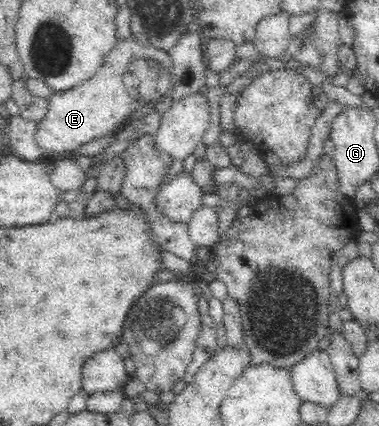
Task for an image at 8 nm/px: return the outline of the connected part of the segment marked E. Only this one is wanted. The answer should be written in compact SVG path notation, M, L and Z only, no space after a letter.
M133 34L133 37L116 41L105 56L103 65L93 77L65 92L55 92L49 99L48 113L39 121L36 134L41 152L46 153L44 160L68 156L77 147L106 137L113 133L117 125L125 121L132 112L141 110L148 102L131 95L133 91L135 95L141 93L141 87L137 87L139 81L133 83L133 77L137 77L137 73L129 71L137 67L141 61L151 61L151 59L159 61L161 67L167 67L167 71L173 71L172 59L168 52L153 47L149 36Z

